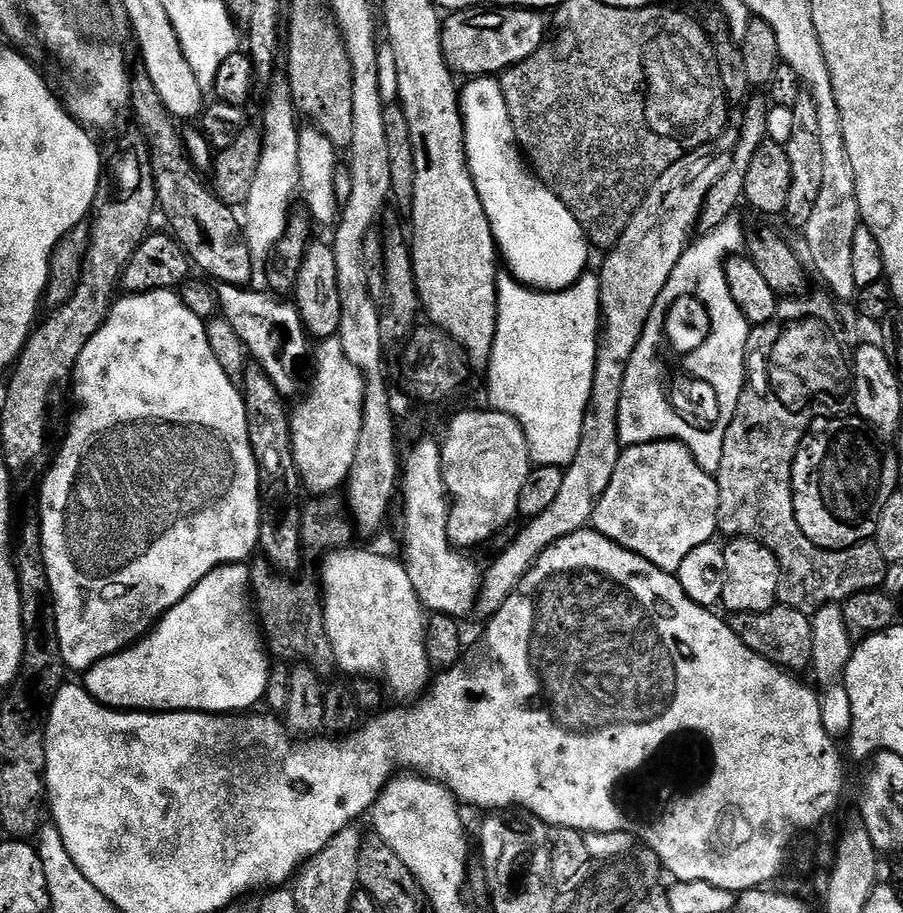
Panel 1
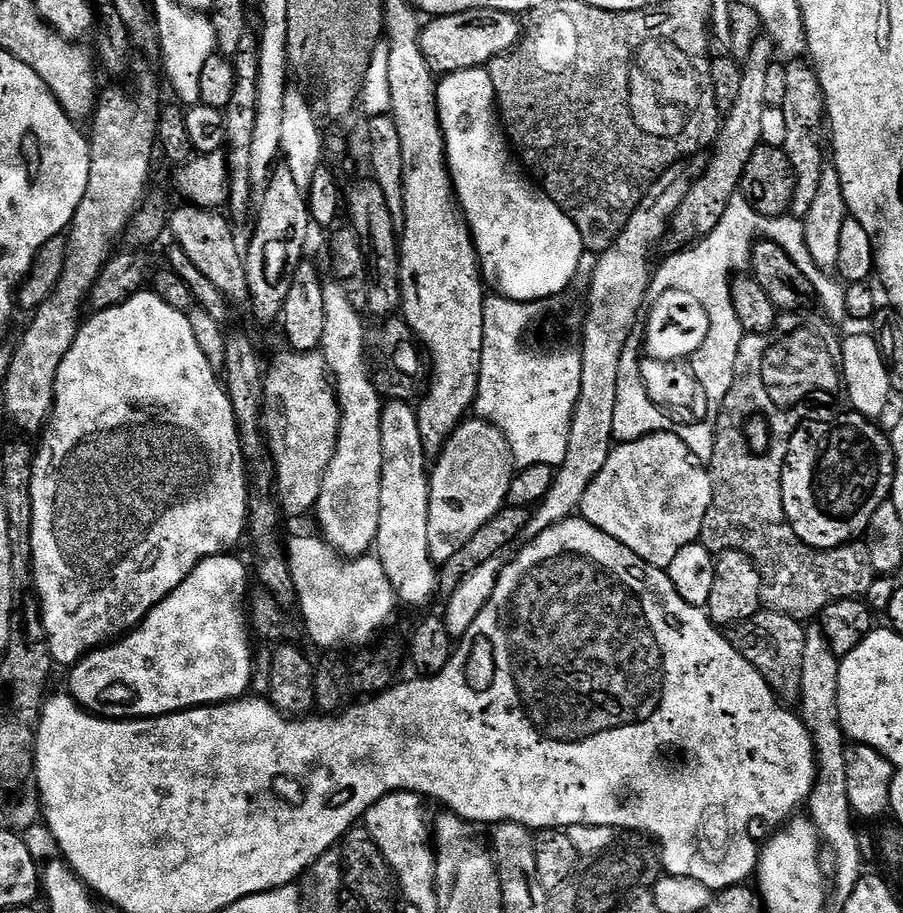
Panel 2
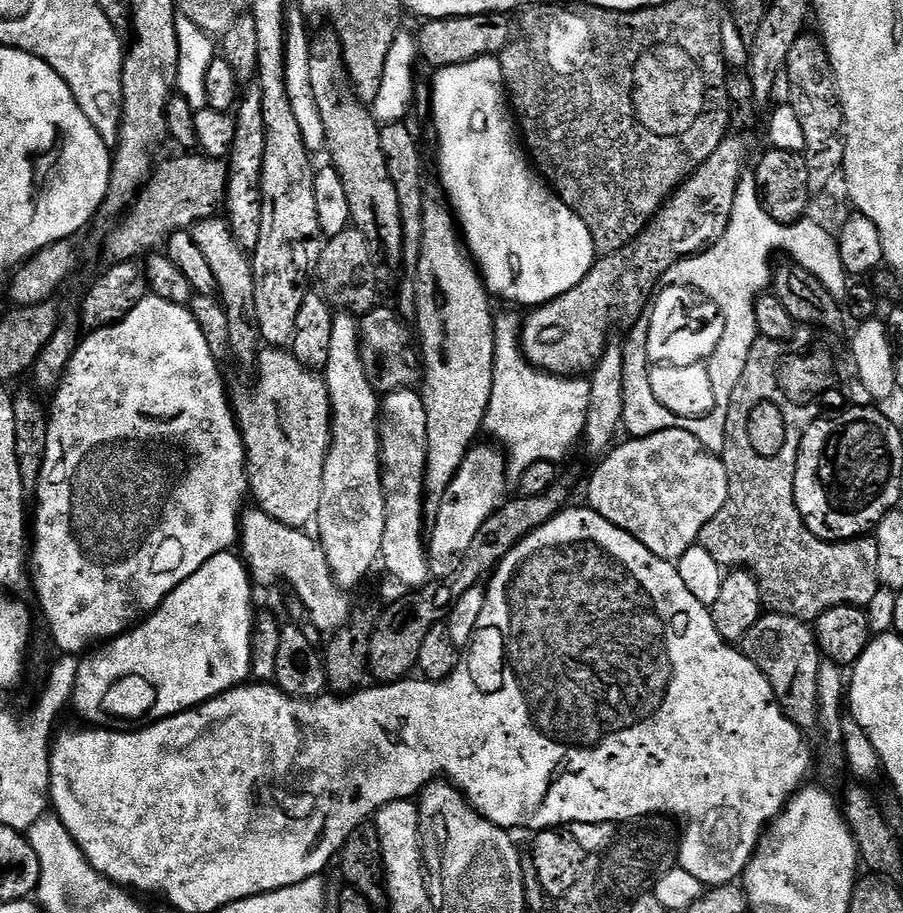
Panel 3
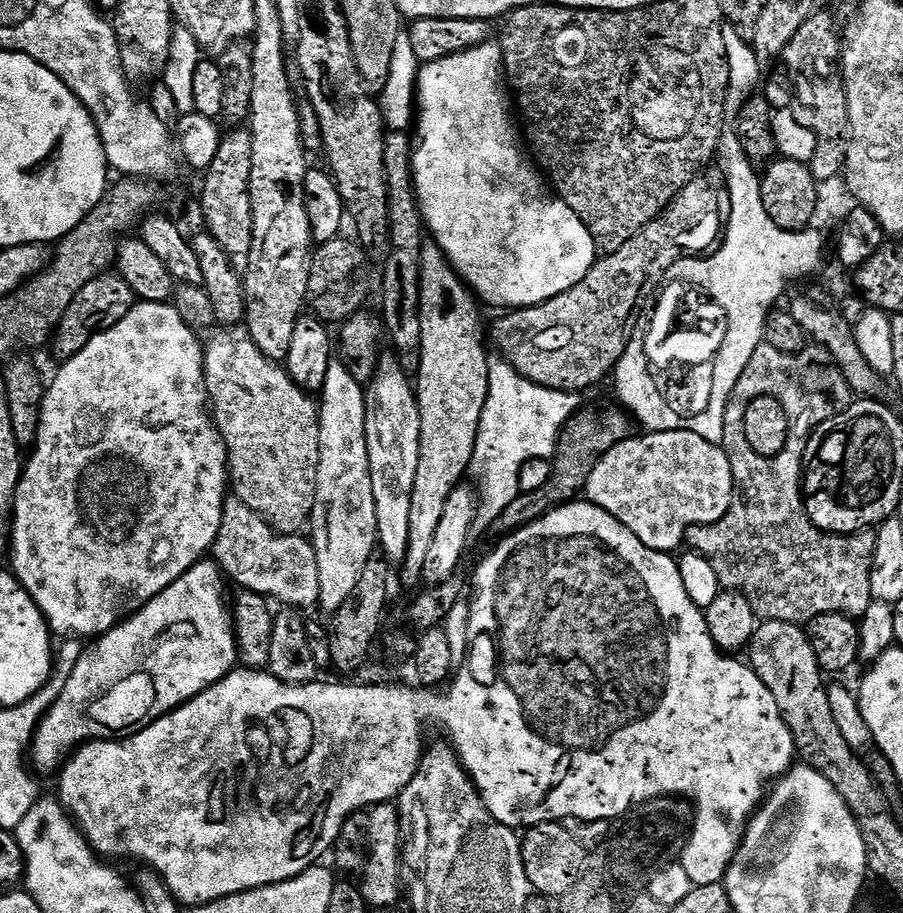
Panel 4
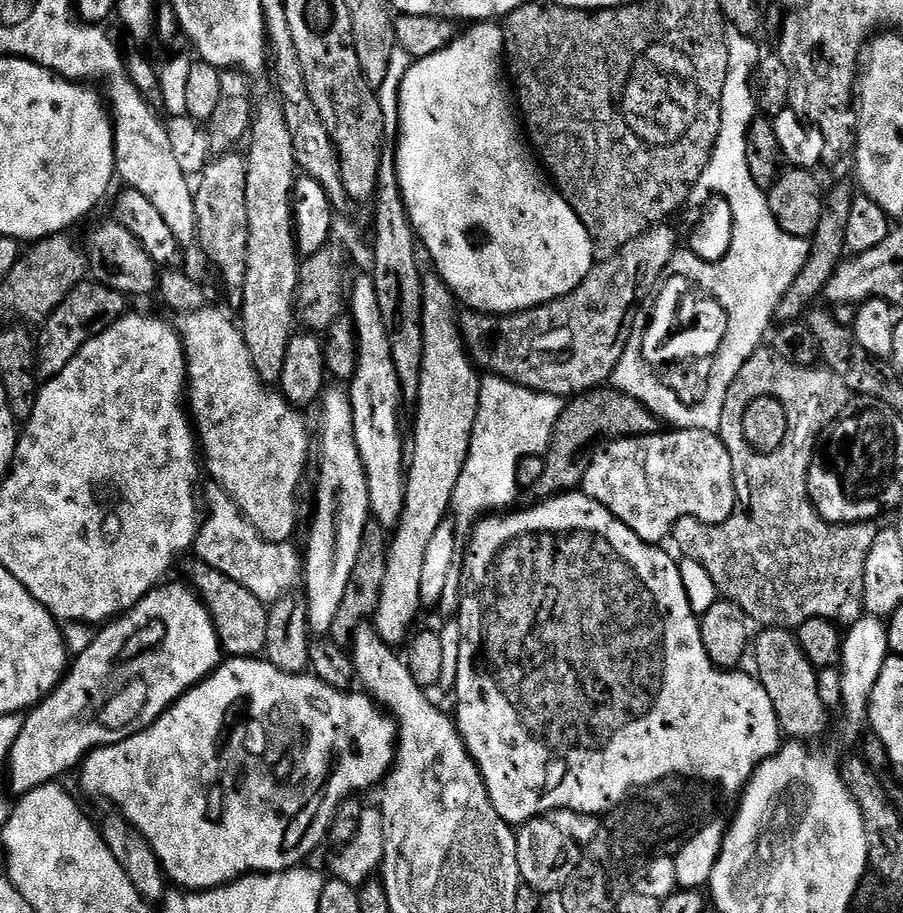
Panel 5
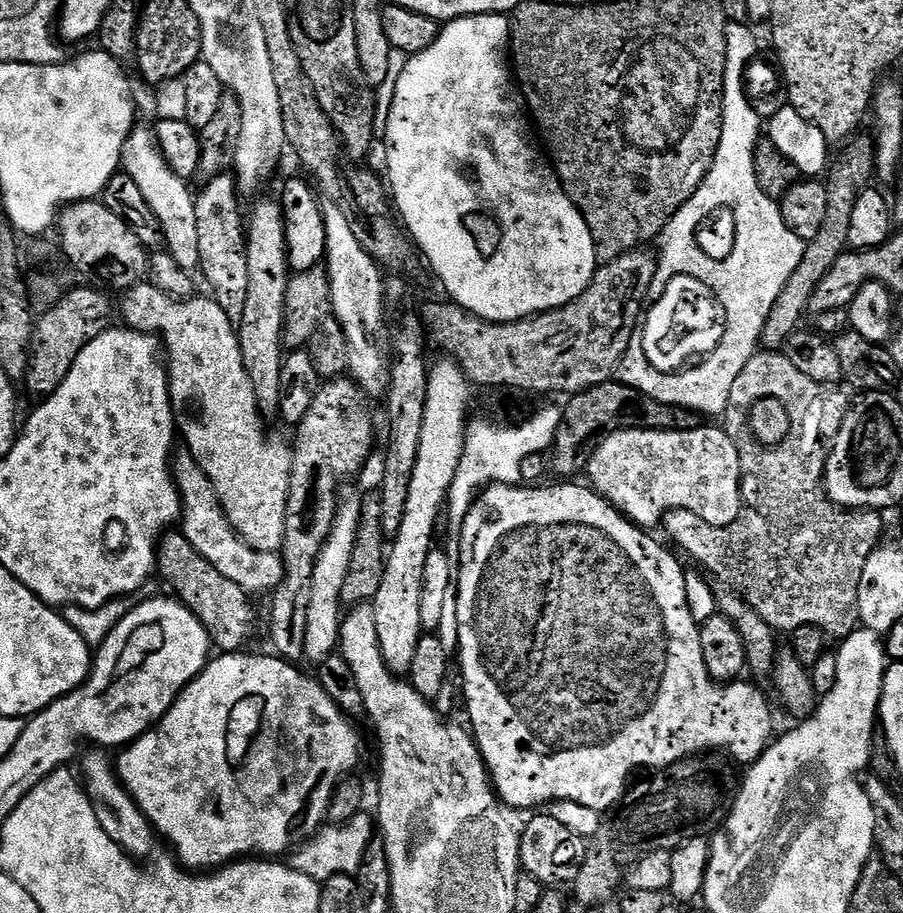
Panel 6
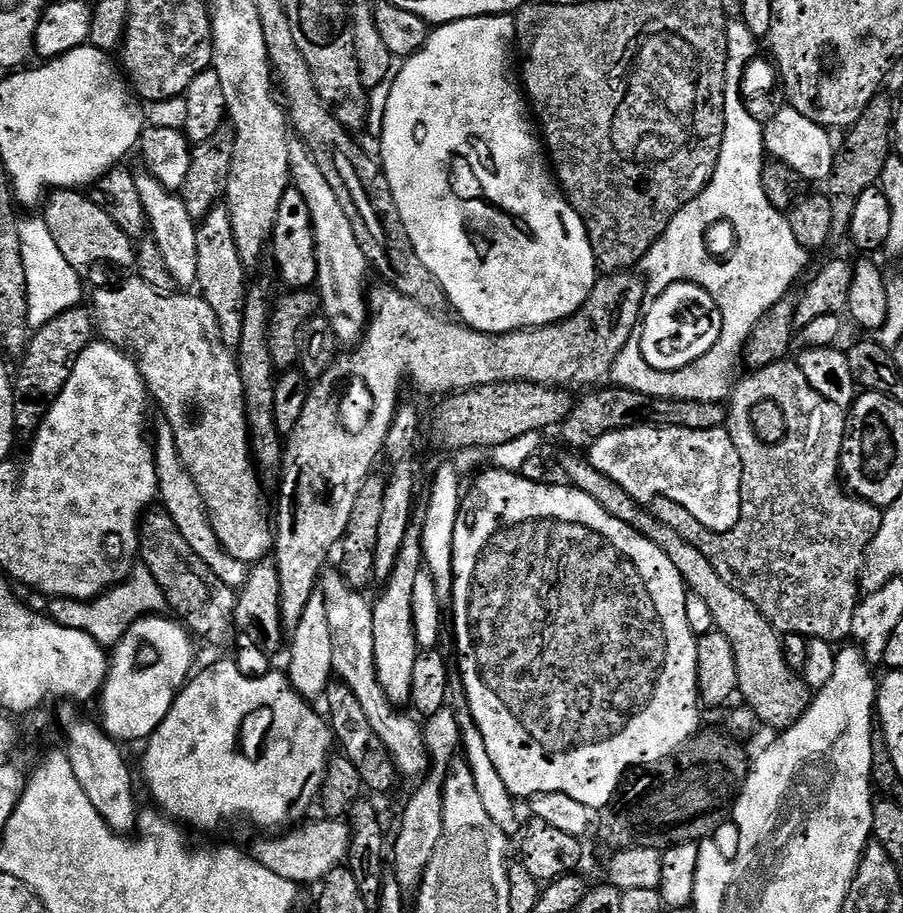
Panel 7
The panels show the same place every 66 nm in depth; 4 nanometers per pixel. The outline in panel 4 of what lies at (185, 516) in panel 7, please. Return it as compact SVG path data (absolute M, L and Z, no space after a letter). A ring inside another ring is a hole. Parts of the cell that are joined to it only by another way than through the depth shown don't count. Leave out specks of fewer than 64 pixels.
M235 496L225 499L222 526L212 556L221 571L243 591L276 598L280 601L277 603L300 610L314 608L319 603L318 560L313 543L300 534L288 536L275 532L256 511Z

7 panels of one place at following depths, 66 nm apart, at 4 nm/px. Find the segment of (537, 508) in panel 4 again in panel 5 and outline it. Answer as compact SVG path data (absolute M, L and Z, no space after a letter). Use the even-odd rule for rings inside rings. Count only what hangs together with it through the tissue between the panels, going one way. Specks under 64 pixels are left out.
M614 387L590 388L587 392L571 397L563 405L548 451L543 454L544 473L530 489L531 499L539 502L579 489L586 478L594 450L599 449L605 441L623 440L630 436L655 436L661 430L662 421L646 410L638 398L630 398L630 394L622 394Z

